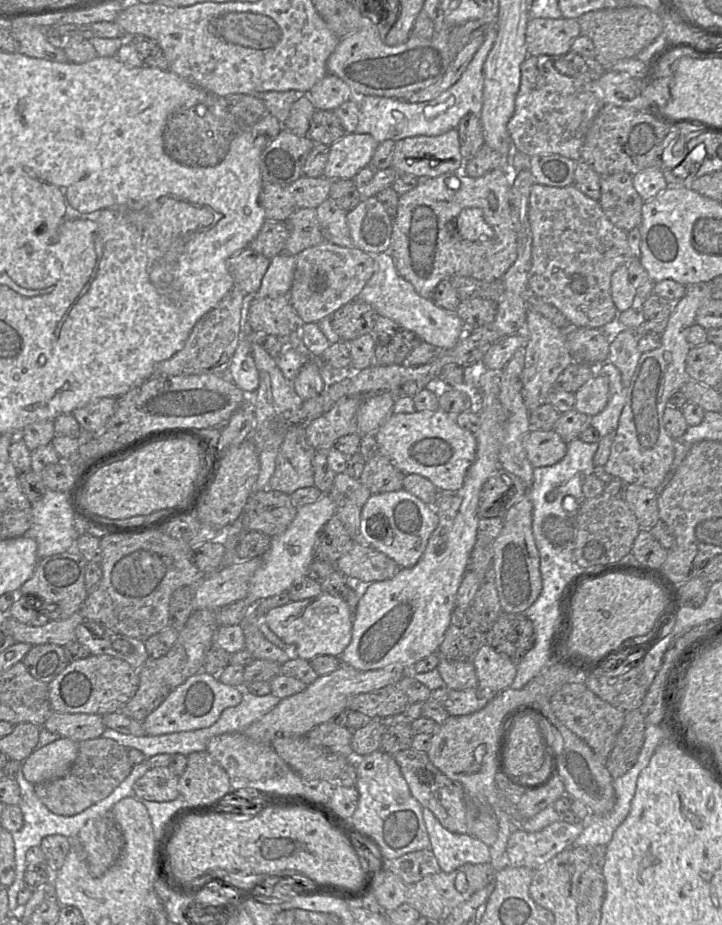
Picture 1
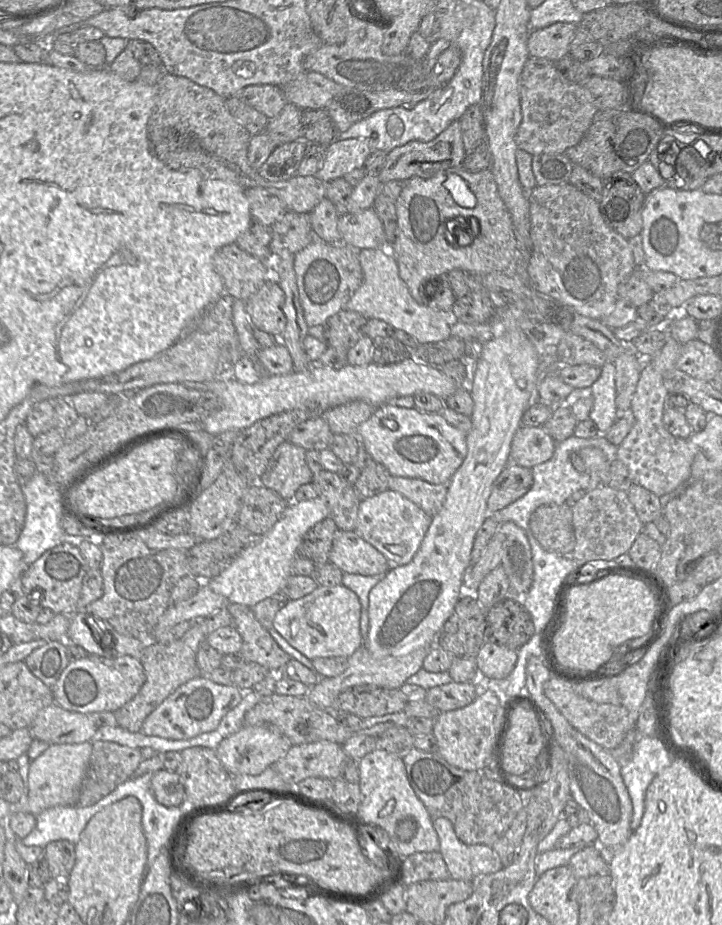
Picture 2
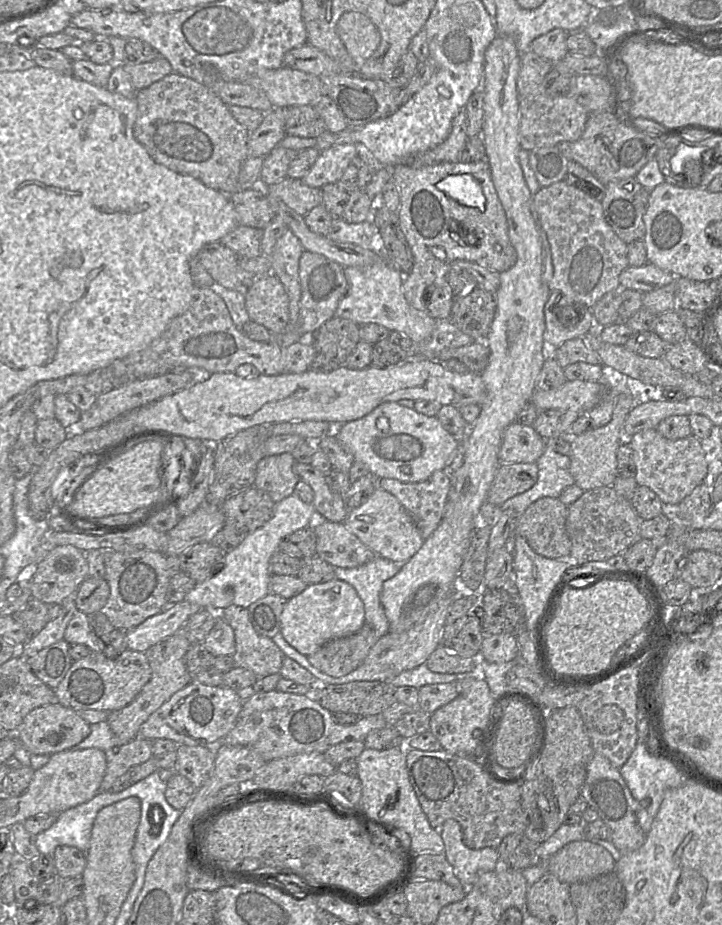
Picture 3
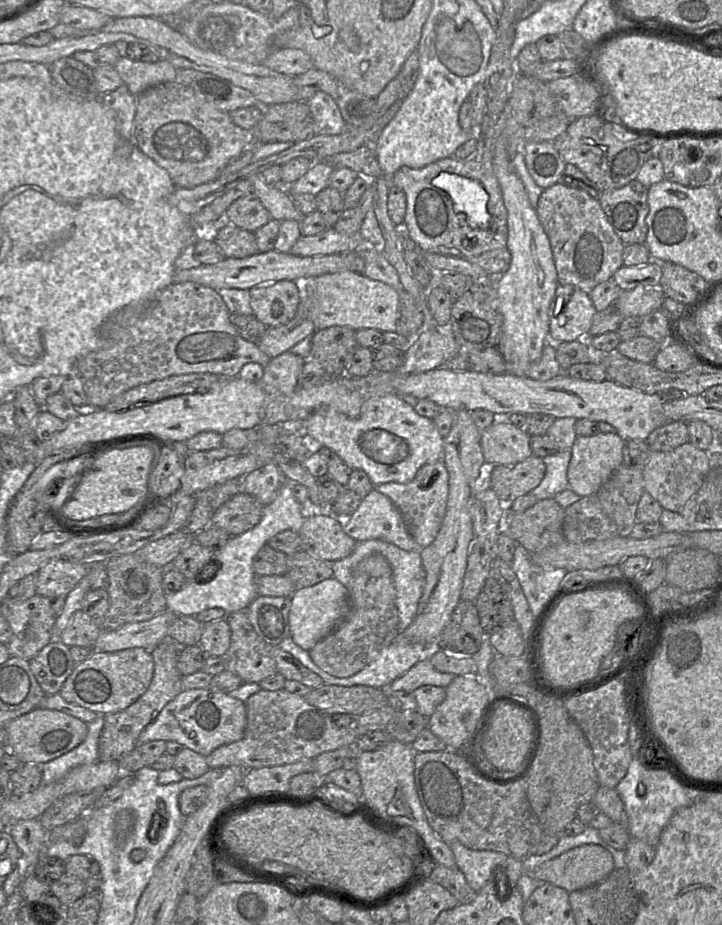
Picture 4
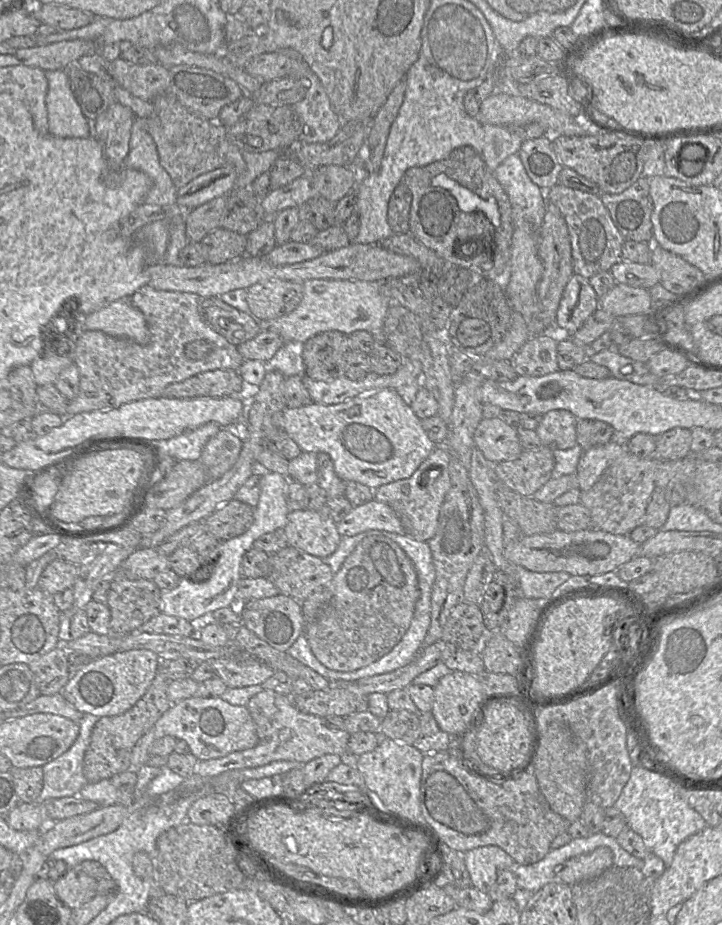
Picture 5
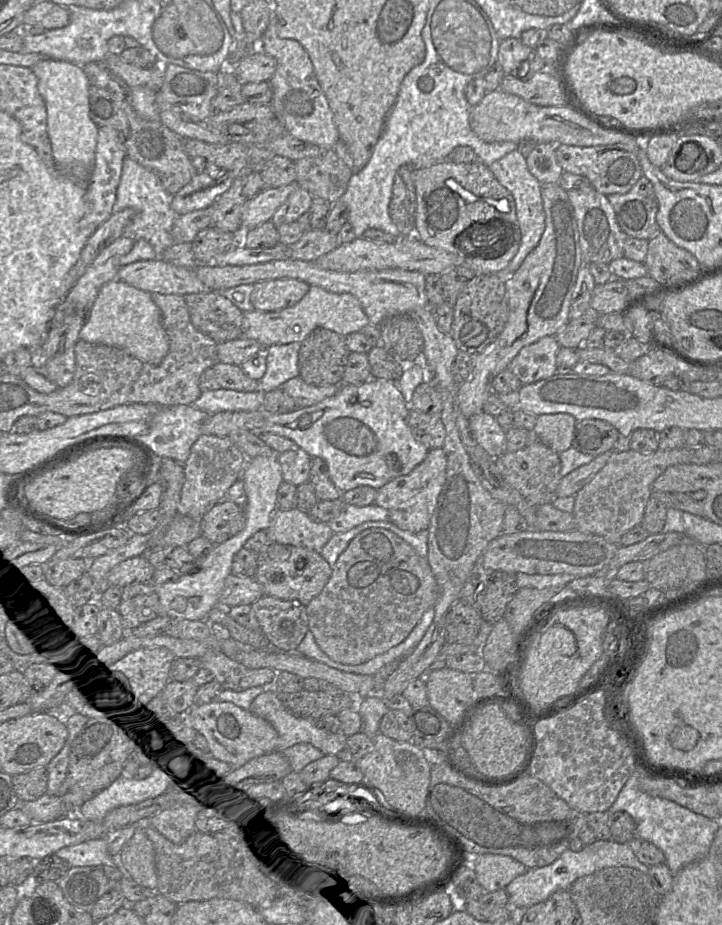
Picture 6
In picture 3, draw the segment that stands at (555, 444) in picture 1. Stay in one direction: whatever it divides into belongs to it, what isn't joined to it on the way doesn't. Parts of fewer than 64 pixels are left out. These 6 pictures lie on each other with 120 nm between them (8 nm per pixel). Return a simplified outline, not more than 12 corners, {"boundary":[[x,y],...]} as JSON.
{"boundary":[[532,426],[503,433],[500,463],[536,463],[546,449]]}

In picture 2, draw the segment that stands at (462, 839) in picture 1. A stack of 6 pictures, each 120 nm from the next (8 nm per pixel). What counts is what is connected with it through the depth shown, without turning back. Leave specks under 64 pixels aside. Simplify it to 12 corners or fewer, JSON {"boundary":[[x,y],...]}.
{"boundary":[[447,818],[434,819],[451,878],[472,881],[503,868],[491,846],[463,843]]}

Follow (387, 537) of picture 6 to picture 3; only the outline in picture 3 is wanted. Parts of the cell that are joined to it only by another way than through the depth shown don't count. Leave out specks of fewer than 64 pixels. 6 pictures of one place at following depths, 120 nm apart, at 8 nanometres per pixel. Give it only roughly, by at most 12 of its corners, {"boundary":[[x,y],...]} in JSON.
{"boundary":[[365,623],[307,657],[331,677],[363,664],[379,638]]}

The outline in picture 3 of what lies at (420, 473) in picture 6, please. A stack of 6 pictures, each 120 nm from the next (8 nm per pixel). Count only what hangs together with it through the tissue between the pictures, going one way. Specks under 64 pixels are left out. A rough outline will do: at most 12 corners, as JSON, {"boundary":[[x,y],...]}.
{"boundary":[[448,470],[412,483],[382,478],[426,539],[442,519]]}

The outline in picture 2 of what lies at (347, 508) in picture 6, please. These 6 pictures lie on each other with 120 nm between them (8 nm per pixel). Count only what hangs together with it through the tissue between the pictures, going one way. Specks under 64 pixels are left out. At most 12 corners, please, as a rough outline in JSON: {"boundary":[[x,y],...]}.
{"boundary":[[388,489],[361,500],[355,531],[390,564],[418,551],[432,518]]}

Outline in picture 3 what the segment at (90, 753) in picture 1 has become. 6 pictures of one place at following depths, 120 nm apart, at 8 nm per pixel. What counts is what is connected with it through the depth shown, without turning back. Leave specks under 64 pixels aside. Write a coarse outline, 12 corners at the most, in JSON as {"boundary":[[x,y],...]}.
{"boundary":[[137,737],[107,750],[100,792],[130,768],[153,757],[152,742]]}

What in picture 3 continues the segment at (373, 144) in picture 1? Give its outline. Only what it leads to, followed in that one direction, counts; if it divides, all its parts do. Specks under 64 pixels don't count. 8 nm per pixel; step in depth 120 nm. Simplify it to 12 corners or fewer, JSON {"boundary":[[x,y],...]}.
{"boundary":[[357,144],[322,150],[301,179],[321,189],[339,183],[358,163]]}

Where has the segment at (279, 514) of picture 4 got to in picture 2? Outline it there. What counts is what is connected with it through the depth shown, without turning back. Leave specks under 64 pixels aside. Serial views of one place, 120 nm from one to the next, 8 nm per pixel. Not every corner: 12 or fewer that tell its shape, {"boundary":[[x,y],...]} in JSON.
{"boundary":[[319,496],[290,501],[257,543],[205,582],[252,608],[282,591]]}

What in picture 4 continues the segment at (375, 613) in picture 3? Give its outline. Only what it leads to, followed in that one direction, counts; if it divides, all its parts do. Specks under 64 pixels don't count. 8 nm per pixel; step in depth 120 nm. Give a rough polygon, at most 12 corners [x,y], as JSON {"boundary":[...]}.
{"boundary":[[379,539],[359,541],[331,563],[348,587],[352,570],[376,553],[392,569],[402,632],[417,614],[425,585],[420,549]]}

